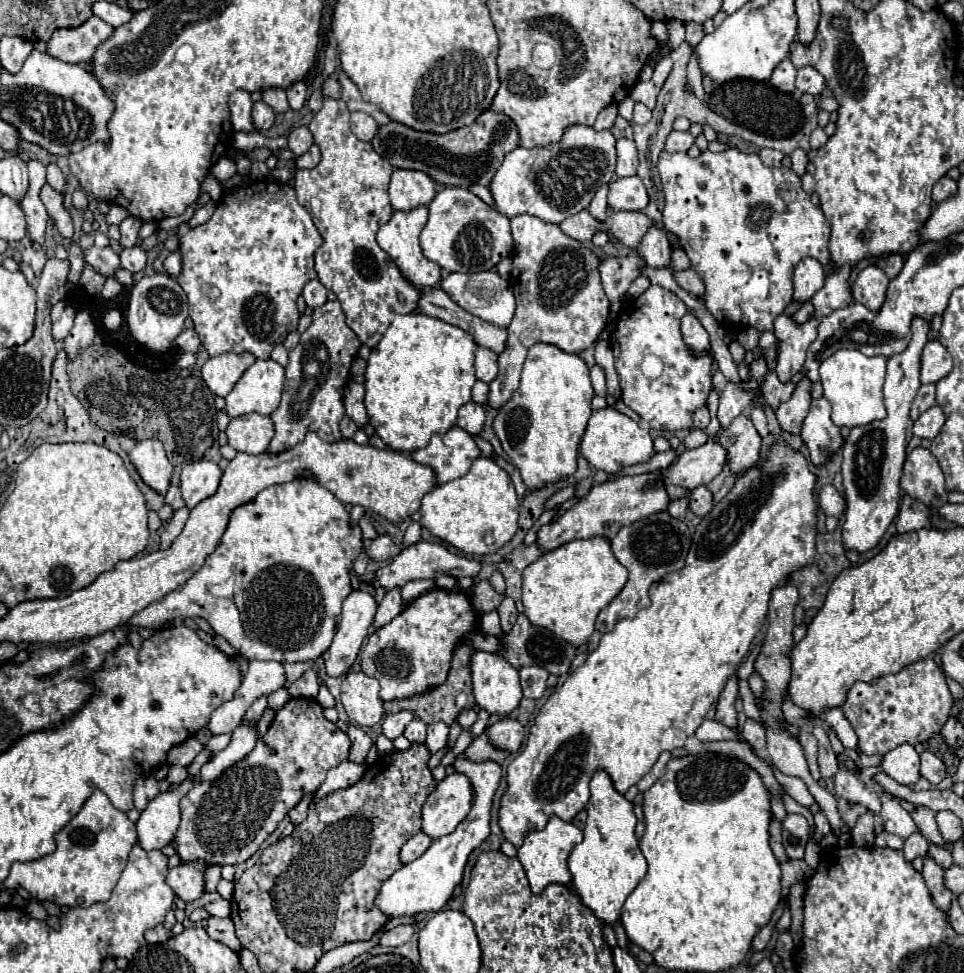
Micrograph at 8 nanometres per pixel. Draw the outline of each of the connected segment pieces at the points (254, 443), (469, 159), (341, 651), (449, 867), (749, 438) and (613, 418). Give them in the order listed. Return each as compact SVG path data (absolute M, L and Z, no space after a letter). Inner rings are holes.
M244 414L232 418L226 428L228 444L236 452L264 454L274 436L274 424L264 414Z
M486 110L474 124L446 134L418 132L400 122L388 122L378 128L372 146L394 168L420 170L440 184L470 188L470 184L488 186L492 182L504 156L518 146L518 130L506 114Z
M352 590L342 604L342 618L326 652L326 672L330 676L342 676L356 660L360 646L368 634L368 628L376 614L376 600L370 592Z
M462 754L456 756L454 760L454 770L462 772L470 778L472 788L476 792L474 804L470 814L456 826L454 832L432 840L430 848L416 858L410 864L404 864L400 870L396 870L384 884L382 890L376 898L376 906L388 914L388 916L402 916L402 914L420 914L420 912L438 912L442 906L448 902L452 896L454 888L462 882L464 866L468 862L468 856L472 854L474 848L478 848L488 836L490 836L490 810L492 810L492 800L494 794L500 786L502 770L496 762L468 762Z
M740 414L728 428L724 428L718 442L728 450L728 466L734 472L746 472L760 458L760 436L746 414Z
M602 408L598 412L594 412L588 420L588 428L580 440L580 454L598 470L616 474L626 466L632 464L640 464L640 462L648 462L654 454L654 446L652 446L652 438L650 434L638 426L638 422L634 422L632 418L628 418L626 414L614 410L614 408Z

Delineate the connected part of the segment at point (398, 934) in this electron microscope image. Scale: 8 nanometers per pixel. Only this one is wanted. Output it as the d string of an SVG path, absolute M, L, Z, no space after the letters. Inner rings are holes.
M396 926L380 936L380 946L400 946L410 940L416 926Z

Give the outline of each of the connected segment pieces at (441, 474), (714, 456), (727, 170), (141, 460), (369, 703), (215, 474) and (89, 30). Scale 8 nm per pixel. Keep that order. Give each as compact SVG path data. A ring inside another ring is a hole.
M452 426L444 436L434 434L426 448L412 452L412 458L416 462L432 466L436 470L438 484L446 484L454 478L464 476L478 456L480 448L476 446L474 438L458 426Z
M708 440L706 444L686 450L674 466L662 472L666 484L678 484L688 490L698 488L700 484L710 484L726 466L726 450L716 442Z
M726 148L724 152L710 152L710 150L704 150L698 158L690 158L688 154L682 154L682 152L676 152L676 154L670 154L670 152L662 152L660 154L660 160L656 164L658 168L658 174L660 174L660 180L662 180L662 192L664 192L664 210L662 210L662 220L664 220L664 228L672 234L678 236L686 256L690 258L690 264L692 268L700 274L706 290L704 294L700 296L700 300L704 302L706 310L722 324L726 322L728 328L756 328L758 332L764 332L764 330L774 330L774 320L776 316L780 316L784 312L784 308L792 302L792 292L794 292L794 286L792 286L792 274L794 274L794 268L796 264L806 258L806 256L812 256L816 258L818 262L822 262L824 266L830 262L830 252L828 252L828 236L830 236L830 226L822 214L820 208L816 208L812 202L810 202L810 196L802 190L800 186L800 176L796 176L792 172L792 168L786 168L786 166L780 166L780 168L766 168L758 154L744 154L736 148ZM744 266L748 266L750 270L754 268L762 268L768 272L768 280L770 280L770 288L768 288L768 294L764 296L756 296L756 300L742 300L742 294L738 292L738 286L744 286Z
M158 440L138 442L130 452L130 462L136 466L146 486L150 486L162 496L166 494L172 476L172 464L166 458L162 442Z
M348 672L342 680L340 700L348 718L358 726L374 726L382 720L382 698L378 696L380 684L364 672Z
M200 460L186 464L180 474L180 492L188 508L194 508L200 500L212 496L218 490L222 470L216 462Z
M90 16L78 28L54 30L46 52L66 64L88 64L100 42L112 36L110 24Z

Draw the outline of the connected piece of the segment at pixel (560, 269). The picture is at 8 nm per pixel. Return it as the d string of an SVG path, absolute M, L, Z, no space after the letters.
M522 214L512 218L510 224L514 236L514 268L508 280L516 296L516 314L508 326L506 348L498 356L498 378L490 382L488 404L492 408L500 408L518 388L520 370L532 344L554 344L564 352L580 354L598 340L610 312L610 304L598 276L598 266L602 262L600 256L582 242L566 236L558 224L546 224L536 216Z

